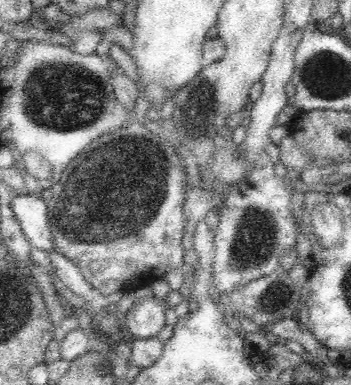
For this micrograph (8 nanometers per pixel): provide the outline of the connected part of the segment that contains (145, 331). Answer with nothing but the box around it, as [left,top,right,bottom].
[123,297,167,339]

